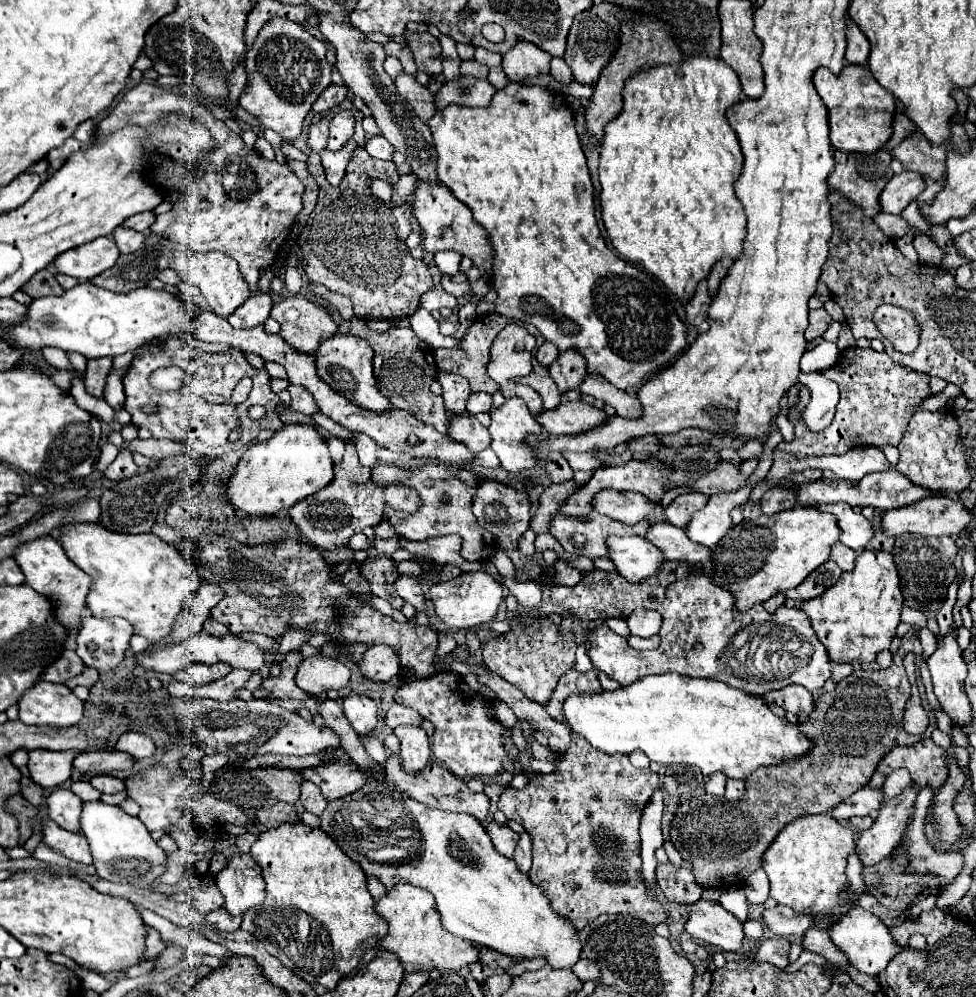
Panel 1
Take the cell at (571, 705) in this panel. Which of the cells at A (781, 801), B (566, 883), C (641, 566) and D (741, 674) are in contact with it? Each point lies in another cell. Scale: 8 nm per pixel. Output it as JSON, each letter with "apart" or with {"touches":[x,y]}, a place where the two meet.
{"A":{"touches":[788,760]},"B":{"touches":[597,748]},"C":"apart","D":{"touches":[696,676]}}

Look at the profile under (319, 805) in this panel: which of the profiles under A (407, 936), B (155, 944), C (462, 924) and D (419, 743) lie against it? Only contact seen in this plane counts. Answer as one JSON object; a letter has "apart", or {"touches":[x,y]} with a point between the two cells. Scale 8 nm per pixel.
{"A":"apart","B":"apart","C":{"touches":[325,809]},"D":"apart"}

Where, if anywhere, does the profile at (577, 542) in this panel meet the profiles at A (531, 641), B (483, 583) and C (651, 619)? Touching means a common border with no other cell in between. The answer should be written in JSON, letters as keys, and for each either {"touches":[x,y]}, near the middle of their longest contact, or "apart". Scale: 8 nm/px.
{"A":"apart","B":"apart","C":"apart"}

